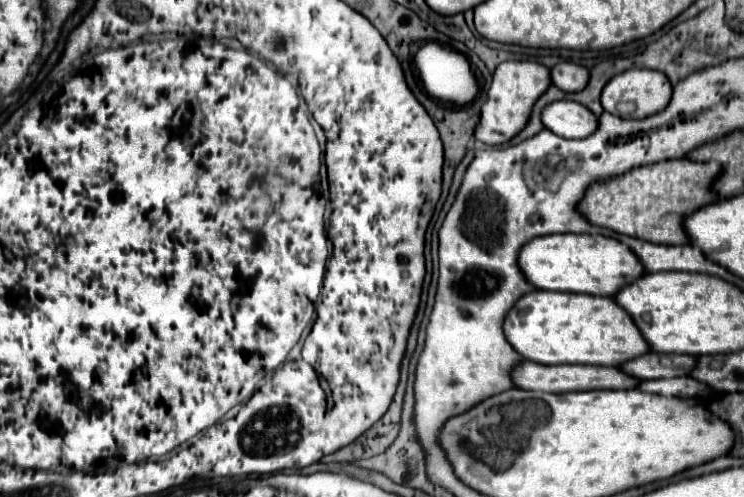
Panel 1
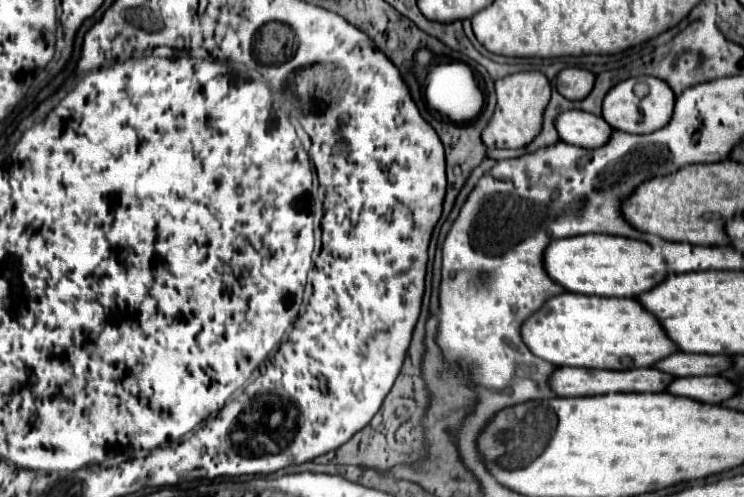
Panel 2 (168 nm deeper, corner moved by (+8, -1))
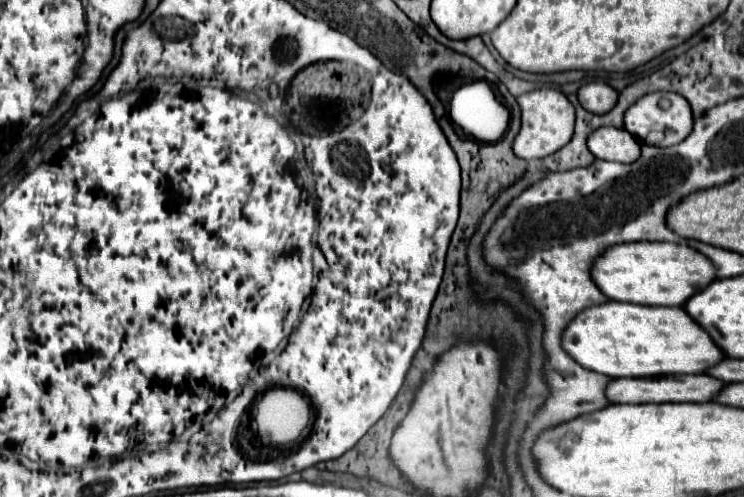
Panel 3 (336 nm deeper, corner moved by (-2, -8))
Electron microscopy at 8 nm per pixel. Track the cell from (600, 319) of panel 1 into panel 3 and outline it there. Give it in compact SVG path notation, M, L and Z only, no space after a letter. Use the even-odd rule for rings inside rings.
M605 302L575 316L563 334L563 348L583 368L613 378L703 374L725 358L711 336L683 308Z

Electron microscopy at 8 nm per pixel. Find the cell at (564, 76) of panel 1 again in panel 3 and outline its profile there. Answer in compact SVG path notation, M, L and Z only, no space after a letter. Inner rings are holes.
M591 82L581 86L579 90L579 102L583 102L583 108L587 108L593 114L605 114L611 108L615 108L619 92L603 82Z

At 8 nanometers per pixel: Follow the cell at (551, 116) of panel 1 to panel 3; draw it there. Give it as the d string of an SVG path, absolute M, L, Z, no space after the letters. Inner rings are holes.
M599 128L589 136L589 150L599 160L631 164L641 156L641 144L627 130Z

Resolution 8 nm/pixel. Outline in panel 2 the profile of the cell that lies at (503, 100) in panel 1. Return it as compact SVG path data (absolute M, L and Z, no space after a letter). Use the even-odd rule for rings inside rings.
M541 71L511 73L495 81L495 95L497 95L497 105L485 129L481 131L481 141L491 149L525 147L537 135L537 129L541 129L541 109L545 109L551 97L549 79Z

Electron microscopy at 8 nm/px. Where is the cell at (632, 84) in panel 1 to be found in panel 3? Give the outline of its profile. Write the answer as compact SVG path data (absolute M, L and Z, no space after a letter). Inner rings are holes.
M655 92L655 94L647 94L643 98L639 98L625 114L625 128L627 132L631 132L637 140L641 140L643 144L651 144L651 146L675 146L679 142L683 142L683 138L687 138L693 130L693 114L691 114L691 106L689 102L675 94L675 92ZM667 96L669 100L669 108L661 108L661 98Z

